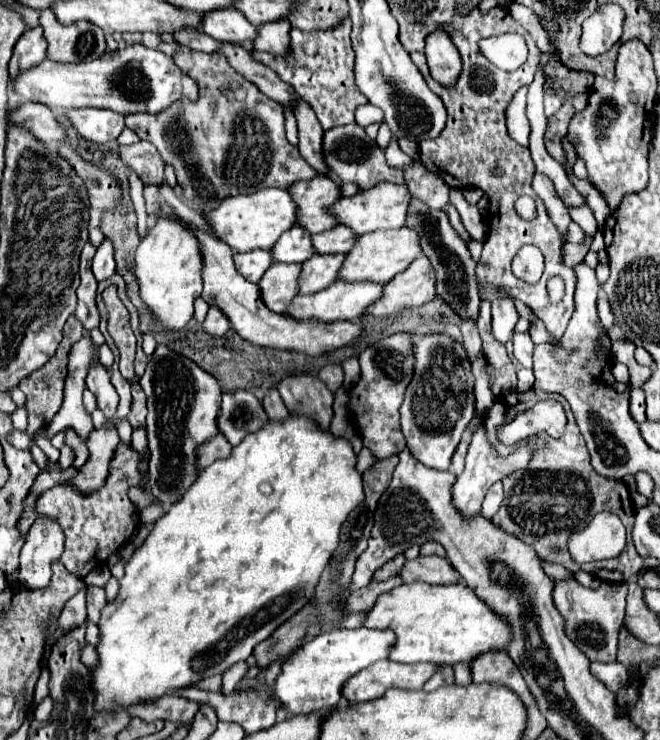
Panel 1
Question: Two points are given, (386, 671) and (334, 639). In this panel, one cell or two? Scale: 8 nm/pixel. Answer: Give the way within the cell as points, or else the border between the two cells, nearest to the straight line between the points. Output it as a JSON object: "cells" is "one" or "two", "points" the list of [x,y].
{"cells":"two","points":[[342,700],[344,684],[350,678],[355,677],[362,670],[368,669],[368,666],[371,666],[374,662],[389,660]]}

